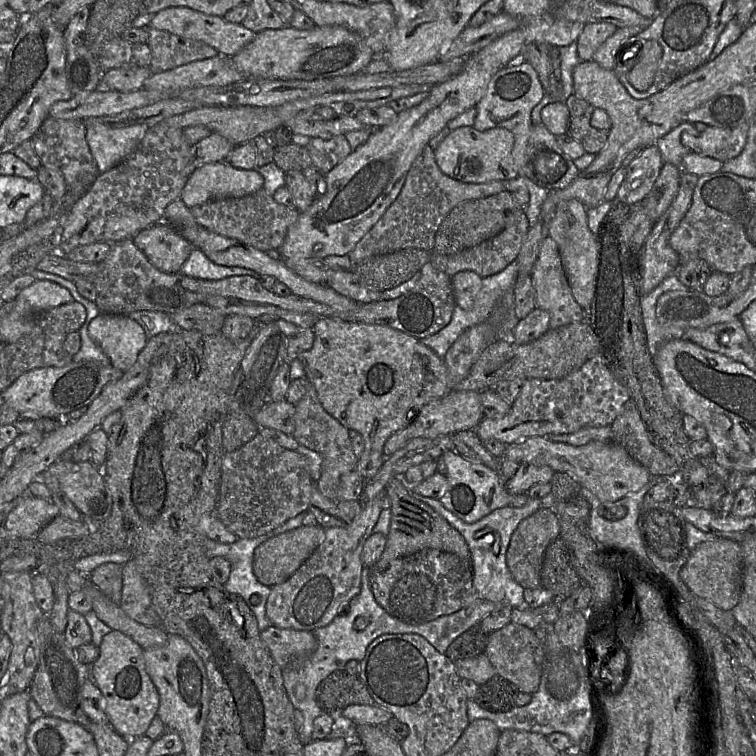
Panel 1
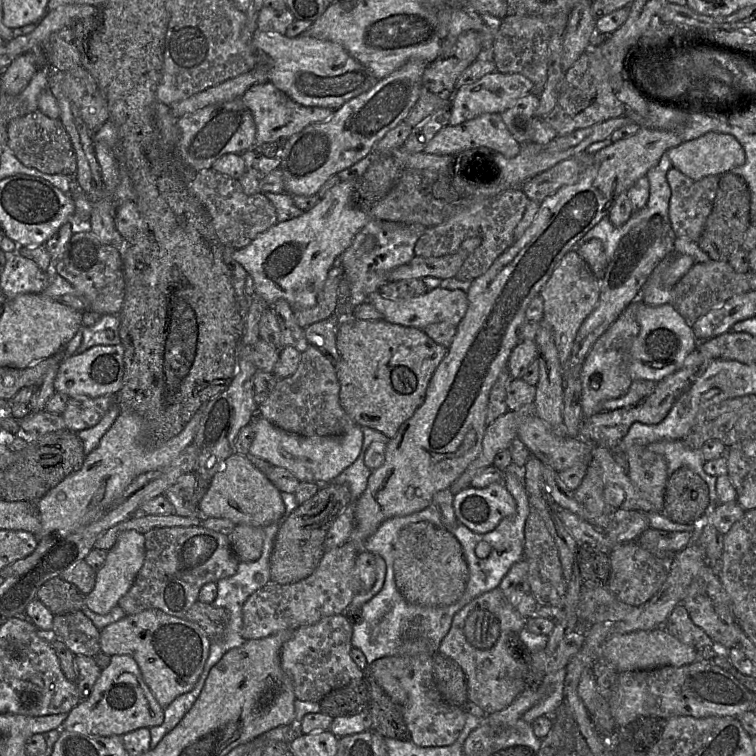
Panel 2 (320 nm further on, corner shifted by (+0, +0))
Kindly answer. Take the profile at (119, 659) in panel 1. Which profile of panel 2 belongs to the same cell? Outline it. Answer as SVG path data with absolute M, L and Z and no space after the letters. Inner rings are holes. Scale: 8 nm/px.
M128 655L111 656L109 665L101 670L90 696L69 713L59 730L96 736L123 736L139 728L160 726L163 709L145 683L135 660Z

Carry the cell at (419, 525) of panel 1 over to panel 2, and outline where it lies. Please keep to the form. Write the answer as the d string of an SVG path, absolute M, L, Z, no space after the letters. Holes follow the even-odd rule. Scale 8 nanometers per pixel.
M417 522L404 527L394 544L394 578L398 591L414 605L445 607L463 595L469 570L458 540L444 527Z

